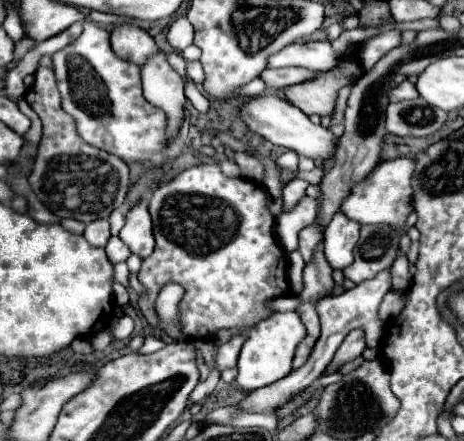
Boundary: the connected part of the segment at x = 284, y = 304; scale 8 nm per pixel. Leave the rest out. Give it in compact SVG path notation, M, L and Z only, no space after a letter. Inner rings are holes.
M280 296L280 298L276 298L276 300L270 300L270 302L266 302L266 306L268 306L270 310L286 312L286 310L296 310L296 306L298 306L298 300L296 300L296 296Z

